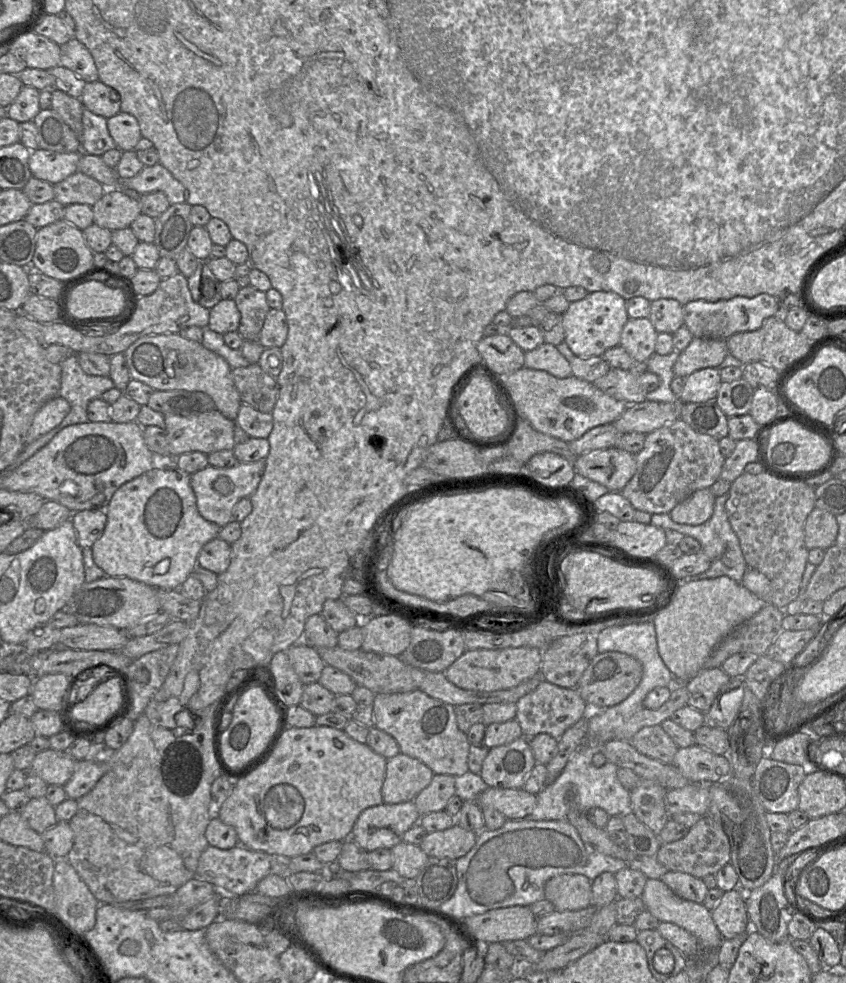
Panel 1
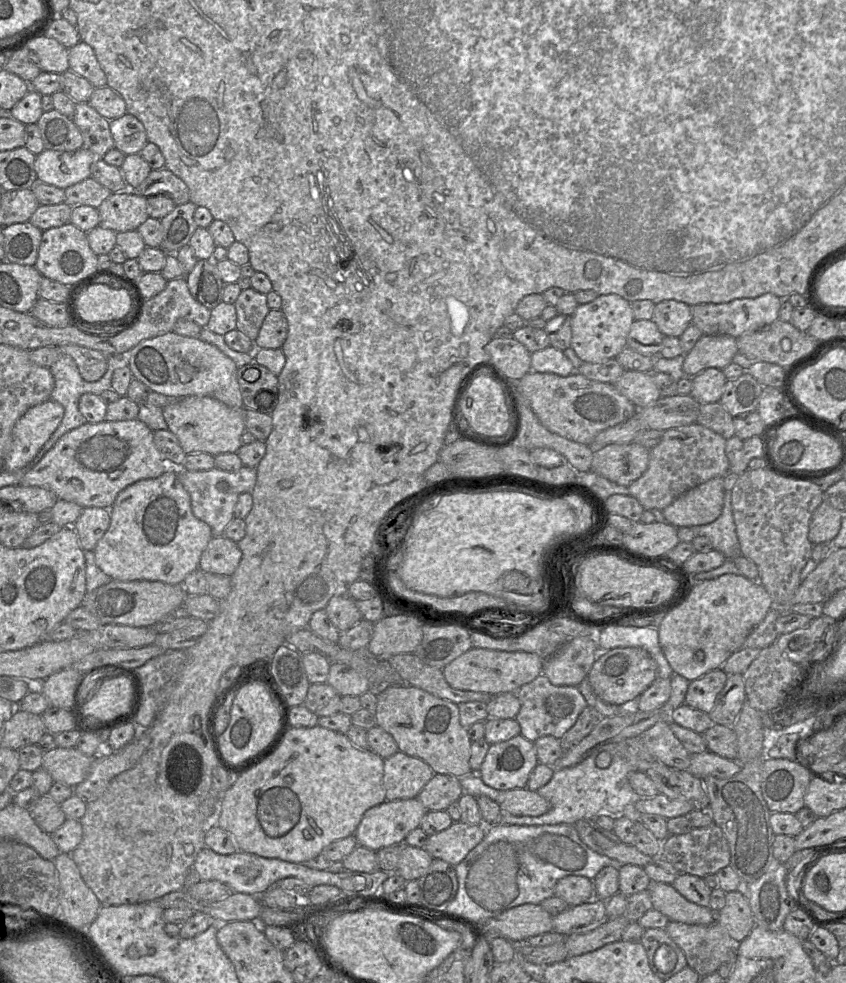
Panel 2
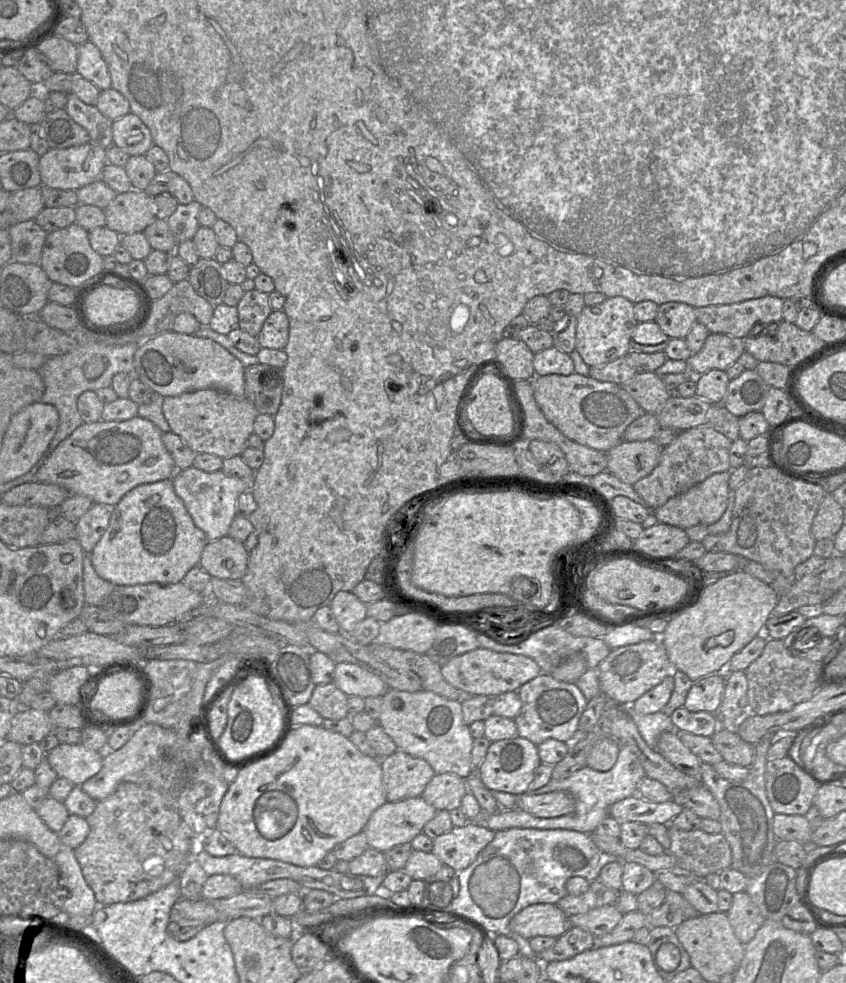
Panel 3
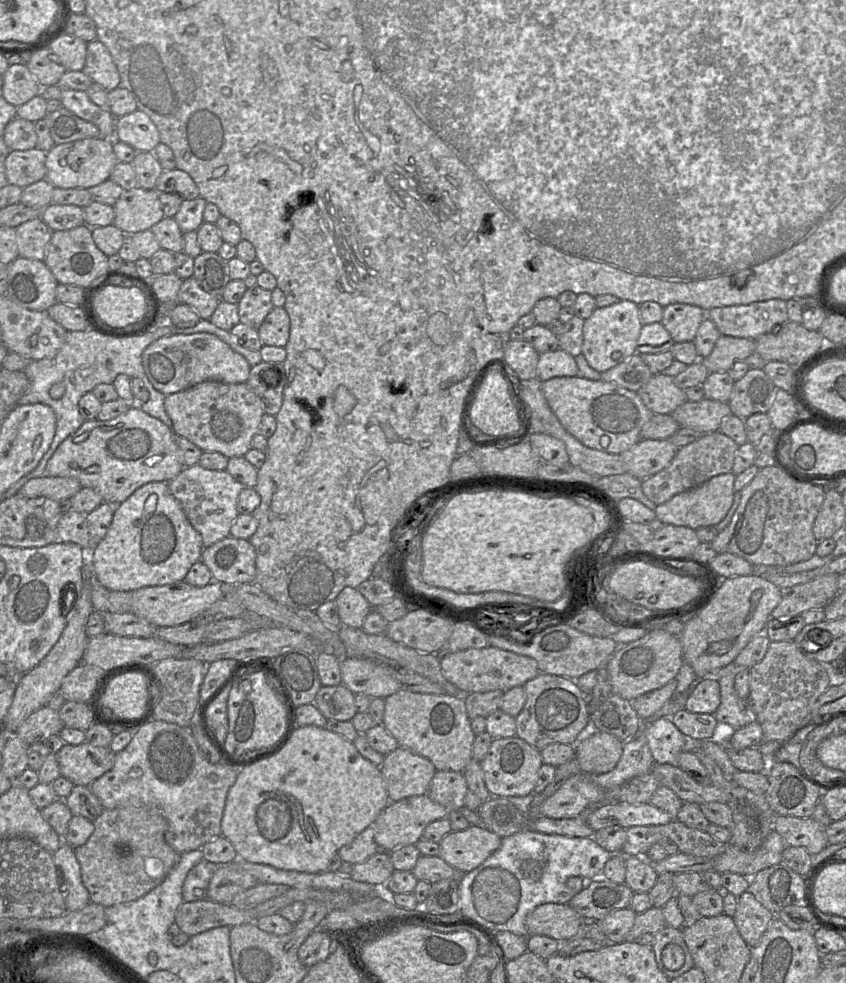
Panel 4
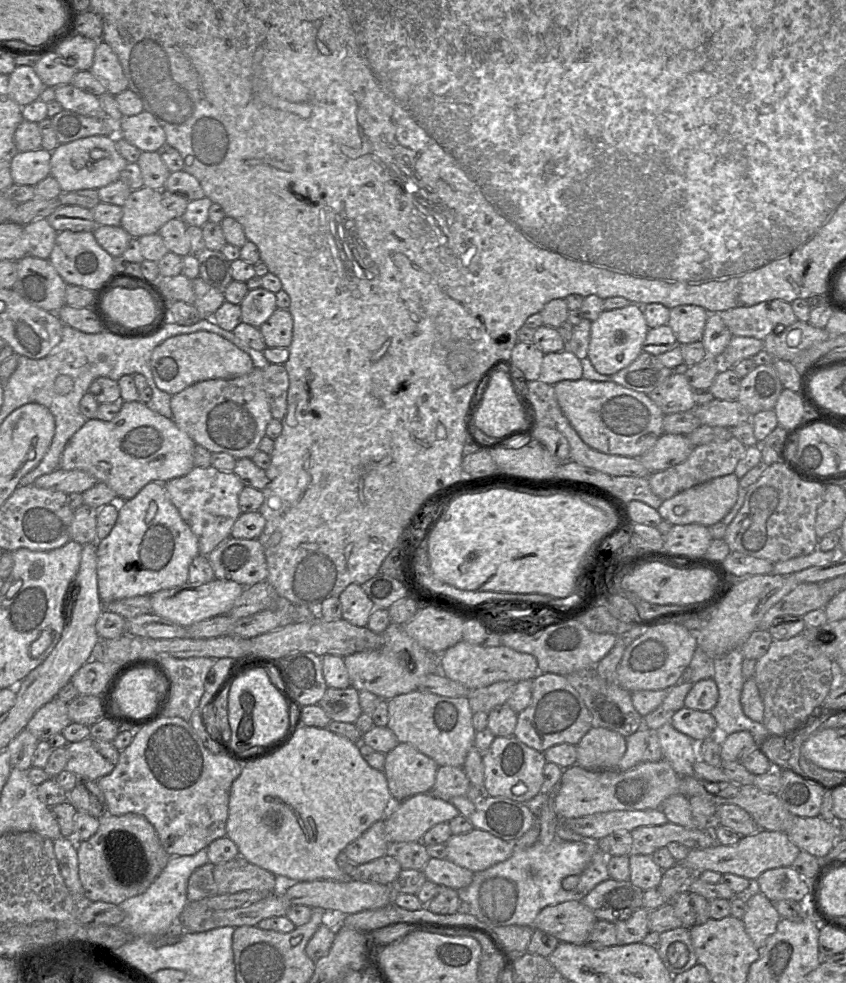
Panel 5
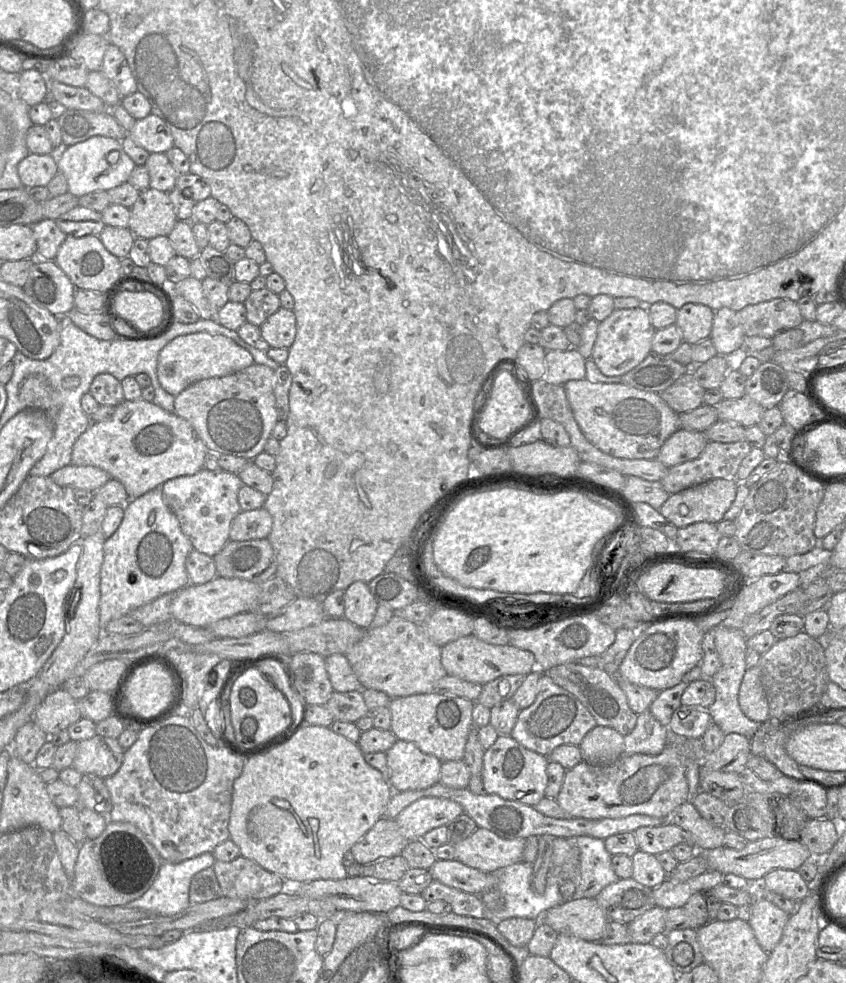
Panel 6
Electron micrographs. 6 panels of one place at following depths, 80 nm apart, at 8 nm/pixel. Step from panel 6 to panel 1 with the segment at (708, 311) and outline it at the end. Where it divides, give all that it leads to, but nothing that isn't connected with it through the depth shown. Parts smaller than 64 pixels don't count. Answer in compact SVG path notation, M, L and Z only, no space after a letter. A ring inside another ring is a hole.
M668 298L651 301L648 318L658 333L673 333L684 324L683 305Z

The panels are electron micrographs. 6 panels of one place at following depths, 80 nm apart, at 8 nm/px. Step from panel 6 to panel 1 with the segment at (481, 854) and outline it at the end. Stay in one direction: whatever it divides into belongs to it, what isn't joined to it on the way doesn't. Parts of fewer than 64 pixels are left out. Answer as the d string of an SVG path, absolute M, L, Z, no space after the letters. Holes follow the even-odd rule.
M454 823L445 830L427 833L419 846L428 857L457 860L472 849L476 838L476 832Z

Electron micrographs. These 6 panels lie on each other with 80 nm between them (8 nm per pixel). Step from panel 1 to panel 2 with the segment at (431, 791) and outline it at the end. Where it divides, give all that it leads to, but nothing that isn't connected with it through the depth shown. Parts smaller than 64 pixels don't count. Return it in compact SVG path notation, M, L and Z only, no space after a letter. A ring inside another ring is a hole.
M434 774L416 798L427 811L446 811L463 795L461 779L454 775Z

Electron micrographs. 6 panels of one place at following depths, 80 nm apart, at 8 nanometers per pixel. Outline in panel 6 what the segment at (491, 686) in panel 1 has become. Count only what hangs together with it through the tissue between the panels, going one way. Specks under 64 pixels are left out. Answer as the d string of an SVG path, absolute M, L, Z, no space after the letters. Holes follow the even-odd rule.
M474 635L461 637L441 647L441 662L447 675L484 685L501 676L525 675L536 669L536 660L530 651L512 645L492 645Z

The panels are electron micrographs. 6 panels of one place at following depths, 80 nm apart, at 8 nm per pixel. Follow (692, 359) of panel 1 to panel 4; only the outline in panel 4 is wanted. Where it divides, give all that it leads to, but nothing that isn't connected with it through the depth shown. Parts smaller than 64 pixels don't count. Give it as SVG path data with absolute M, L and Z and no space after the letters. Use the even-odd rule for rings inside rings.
M720 335L712 352L698 360L701 360L710 372L728 372L735 362L744 361L754 352L754 340Z

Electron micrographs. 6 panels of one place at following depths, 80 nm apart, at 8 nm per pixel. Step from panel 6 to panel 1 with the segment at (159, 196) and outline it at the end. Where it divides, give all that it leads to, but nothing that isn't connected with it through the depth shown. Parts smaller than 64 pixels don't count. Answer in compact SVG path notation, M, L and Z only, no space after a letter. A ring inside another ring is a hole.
M119 187L107 188L92 210L94 224L109 230L128 228L141 214L138 198L127 196Z

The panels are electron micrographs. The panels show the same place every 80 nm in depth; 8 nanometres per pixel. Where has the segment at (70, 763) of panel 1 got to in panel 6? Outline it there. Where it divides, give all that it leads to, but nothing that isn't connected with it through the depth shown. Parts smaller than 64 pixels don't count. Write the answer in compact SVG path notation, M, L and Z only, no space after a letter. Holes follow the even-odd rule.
M95 735L77 744L72 768L81 774L93 774L105 779L113 776L123 763L125 750L118 739Z

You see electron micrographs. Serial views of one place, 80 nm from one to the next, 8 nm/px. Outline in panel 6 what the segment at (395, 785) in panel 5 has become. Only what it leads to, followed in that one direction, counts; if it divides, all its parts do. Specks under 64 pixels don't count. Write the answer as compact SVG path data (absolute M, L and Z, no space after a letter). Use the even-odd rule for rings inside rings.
M398 739L386 752L386 756L388 781L394 792L426 789L440 782L442 762L437 757L424 753L412 742Z

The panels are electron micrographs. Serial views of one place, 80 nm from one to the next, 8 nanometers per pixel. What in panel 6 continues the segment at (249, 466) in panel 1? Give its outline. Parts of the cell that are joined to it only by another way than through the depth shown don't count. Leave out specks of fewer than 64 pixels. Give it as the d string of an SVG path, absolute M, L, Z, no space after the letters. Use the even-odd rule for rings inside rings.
M203 468L196 474L166 481L160 490L165 503L178 519L183 534L190 540L193 548L214 557L229 541L231 523L241 511L238 491L242 485L237 473L209 471Z

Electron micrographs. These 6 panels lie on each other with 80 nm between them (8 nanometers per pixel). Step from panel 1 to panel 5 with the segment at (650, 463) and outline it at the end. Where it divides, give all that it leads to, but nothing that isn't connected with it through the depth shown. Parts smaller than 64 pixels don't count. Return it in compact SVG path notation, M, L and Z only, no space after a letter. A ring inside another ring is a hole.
M732 437L723 442L709 442L695 446L689 457L666 470L651 473L648 477L652 492L662 500L669 499L675 494L693 486L734 473L737 463L743 458L747 447L738 439Z

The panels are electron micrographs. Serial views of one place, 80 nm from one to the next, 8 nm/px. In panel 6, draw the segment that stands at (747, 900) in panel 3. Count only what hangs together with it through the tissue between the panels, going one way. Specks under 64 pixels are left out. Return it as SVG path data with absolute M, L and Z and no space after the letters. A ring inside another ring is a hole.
M756 894L748 921L762 949L770 953L780 942L790 914L781 910L761 895Z

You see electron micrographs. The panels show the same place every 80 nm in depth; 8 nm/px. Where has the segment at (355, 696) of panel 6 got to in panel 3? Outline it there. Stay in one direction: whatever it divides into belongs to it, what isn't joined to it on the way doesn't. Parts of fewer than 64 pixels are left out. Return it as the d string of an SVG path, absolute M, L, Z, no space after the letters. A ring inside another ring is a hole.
M334 683L316 685L308 704L324 719L339 720L349 717L348 696Z

